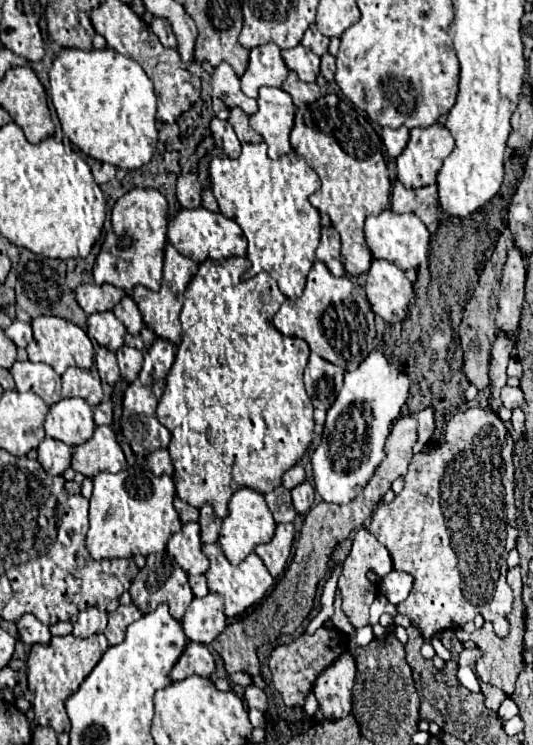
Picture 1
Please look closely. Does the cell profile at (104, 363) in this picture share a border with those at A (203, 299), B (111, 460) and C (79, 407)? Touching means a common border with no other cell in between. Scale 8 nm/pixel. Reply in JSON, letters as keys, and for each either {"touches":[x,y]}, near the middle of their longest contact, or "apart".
{"A":"apart","B":"apart","C":"apart"}

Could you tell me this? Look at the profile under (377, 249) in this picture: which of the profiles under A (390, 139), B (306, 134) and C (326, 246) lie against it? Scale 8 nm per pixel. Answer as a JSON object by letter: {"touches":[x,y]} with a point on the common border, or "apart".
{"A":"apart","B":{"touches":[363,230]},"C":"apart"}

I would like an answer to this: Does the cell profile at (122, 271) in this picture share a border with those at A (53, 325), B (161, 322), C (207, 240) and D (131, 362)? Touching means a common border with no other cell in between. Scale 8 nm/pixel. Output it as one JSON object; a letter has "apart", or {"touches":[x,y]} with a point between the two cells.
{"A":"apart","B":{"touches":[161,275]},"C":{"touches":[166,230]},"D":"apart"}

